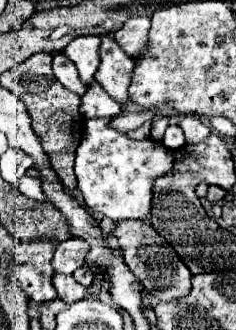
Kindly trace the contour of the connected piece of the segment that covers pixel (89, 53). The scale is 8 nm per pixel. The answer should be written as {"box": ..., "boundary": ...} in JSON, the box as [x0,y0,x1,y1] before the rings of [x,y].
{"box":[63,37,101,87],"boundary":[[[77,37],[63,51],[75,63],[81,81],[87,87],[91,87],[91,83],[95,81],[95,67],[99,65],[99,55],[97,55],[99,43],[101,43],[99,37]]]}

